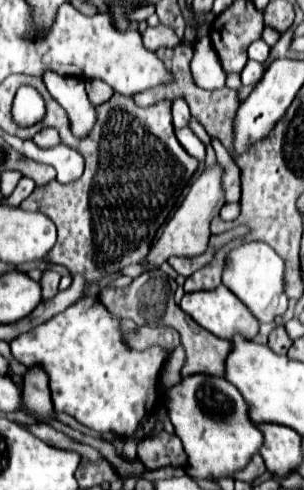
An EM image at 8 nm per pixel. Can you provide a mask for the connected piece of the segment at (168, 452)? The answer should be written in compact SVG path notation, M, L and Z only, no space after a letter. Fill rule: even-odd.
M161 431L153 439L145 439L137 447L137 457L143 461L143 465L147 469L157 469L163 465L181 465L183 467L187 463L187 455L183 451L181 439L175 435L169 435L165 431Z

